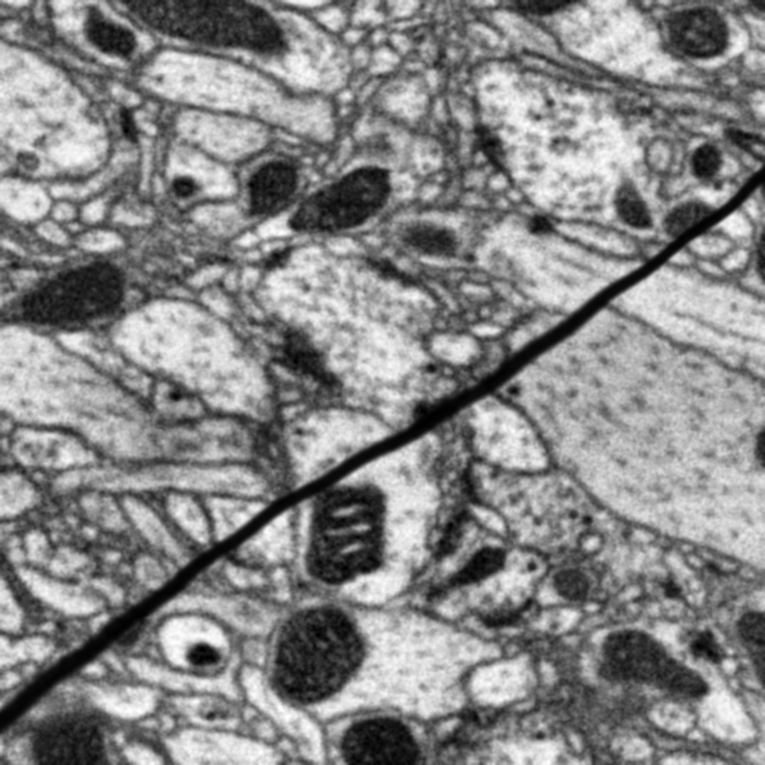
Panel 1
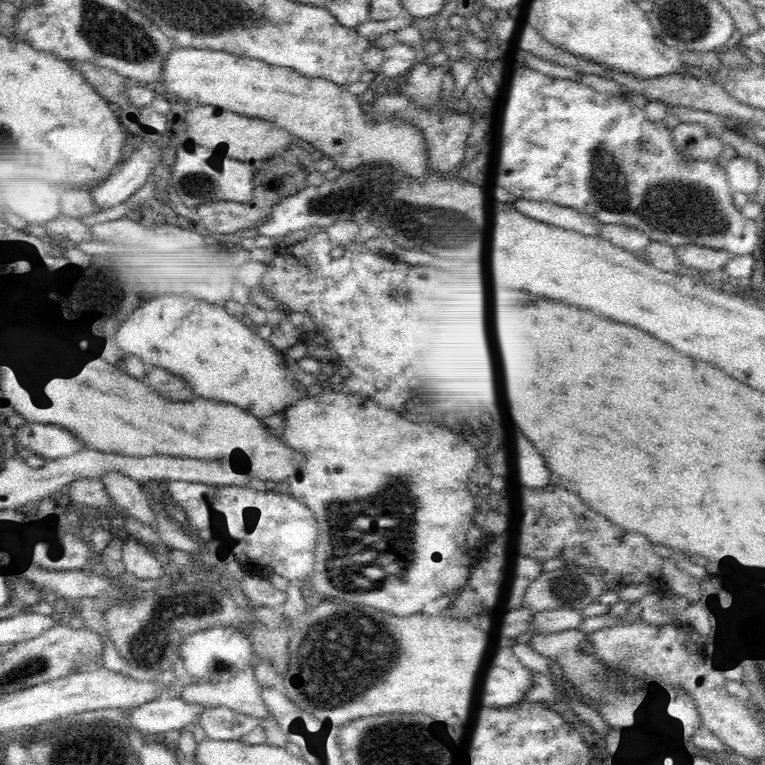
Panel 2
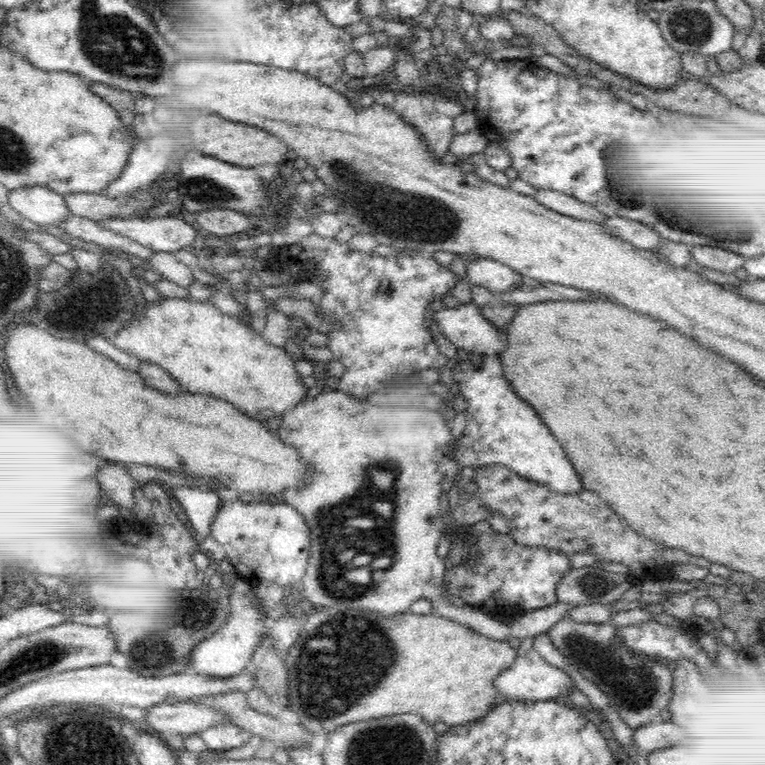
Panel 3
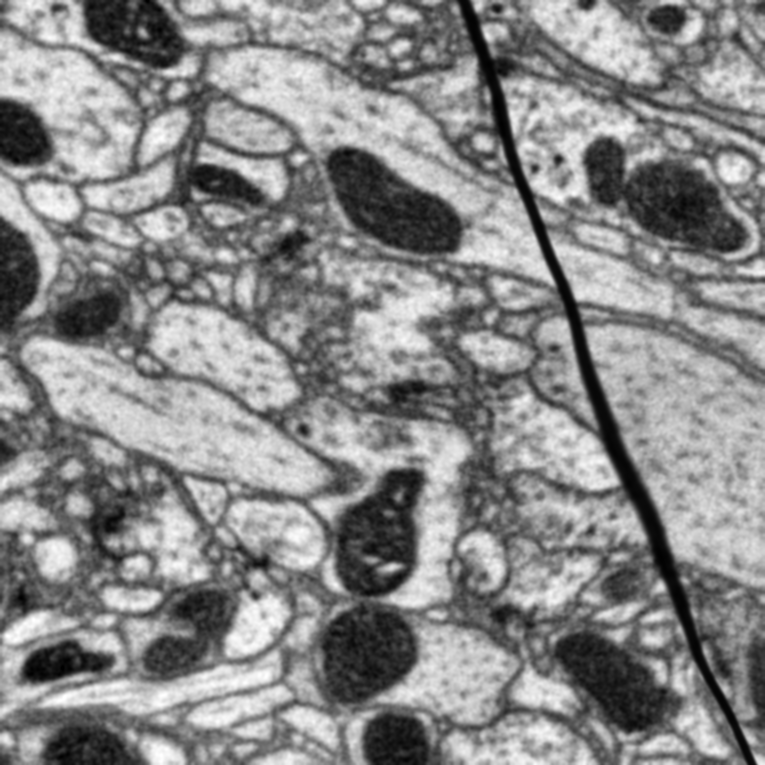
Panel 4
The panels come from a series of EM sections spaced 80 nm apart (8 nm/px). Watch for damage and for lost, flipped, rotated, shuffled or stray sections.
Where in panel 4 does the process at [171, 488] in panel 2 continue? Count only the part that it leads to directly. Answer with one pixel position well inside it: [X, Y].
[209, 496]

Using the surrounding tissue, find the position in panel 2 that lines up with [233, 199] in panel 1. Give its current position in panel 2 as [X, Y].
[239, 194]

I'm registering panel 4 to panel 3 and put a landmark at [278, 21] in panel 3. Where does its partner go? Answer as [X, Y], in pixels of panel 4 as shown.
[296, 5]

